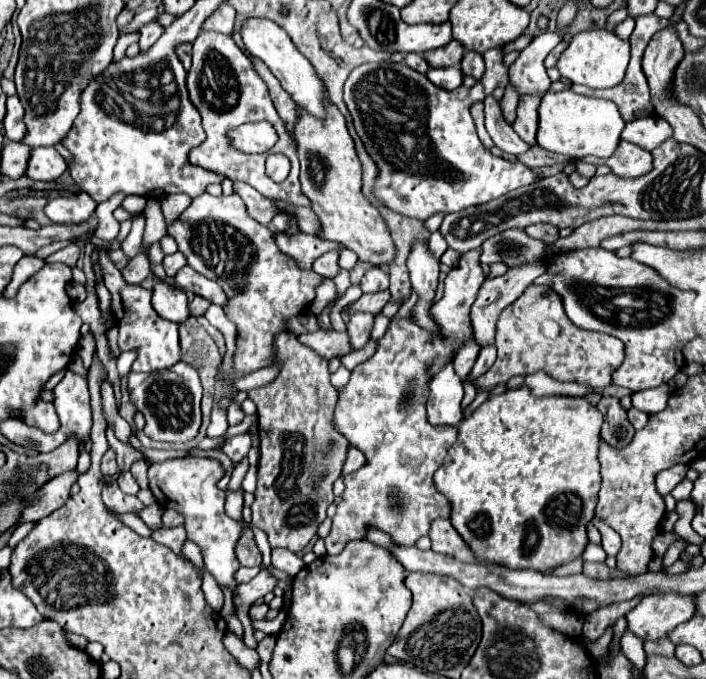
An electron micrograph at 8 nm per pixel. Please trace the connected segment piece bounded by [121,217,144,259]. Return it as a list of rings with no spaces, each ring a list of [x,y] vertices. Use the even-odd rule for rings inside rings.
[[[144,217],[134,219],[132,229],[128,233],[128,237],[122,241],[122,251],[126,255],[126,259],[132,259],[134,255],[140,253],[140,245],[142,245],[142,233],[144,233]]]

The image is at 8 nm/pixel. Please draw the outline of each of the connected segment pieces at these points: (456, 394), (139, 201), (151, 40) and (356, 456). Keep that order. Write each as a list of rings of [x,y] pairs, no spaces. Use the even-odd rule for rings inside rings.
[[[448,363],[440,373],[436,373],[430,381],[430,397],[428,397],[428,423],[430,425],[450,425],[456,427],[462,421],[462,381]]]
[[[138,195],[126,196],[121,206],[124,207],[128,212],[143,211],[146,207],[147,200],[145,197]]]
[[[150,21],[150,23],[146,23],[142,29],[140,29],[140,53],[142,51],[148,51],[158,39],[160,39],[160,35],[164,33],[164,29],[156,23],[156,21]]]
[[[350,447],[348,449],[348,455],[346,455],[346,463],[344,463],[344,471],[342,471],[342,475],[346,475],[346,473],[352,473],[354,469],[360,469],[362,465],[364,465],[364,457],[362,457],[362,453],[358,451],[358,449],[354,449],[354,447]]]

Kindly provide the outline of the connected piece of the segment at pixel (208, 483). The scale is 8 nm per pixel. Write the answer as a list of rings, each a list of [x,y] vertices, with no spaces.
[[[184,457],[184,459],[172,459],[164,463],[150,465],[148,477],[150,477],[150,489],[154,497],[160,503],[160,493],[164,495],[164,507],[176,509],[186,517],[186,533],[188,539],[200,545],[206,569],[216,577],[218,585],[228,585],[230,589],[236,587],[234,583],[234,573],[240,567],[234,547],[236,541],[240,539],[242,527],[248,527],[246,523],[238,523],[230,519],[224,513],[224,497],[226,493],[216,487],[216,481],[224,475],[222,465],[216,459],[210,457]]]

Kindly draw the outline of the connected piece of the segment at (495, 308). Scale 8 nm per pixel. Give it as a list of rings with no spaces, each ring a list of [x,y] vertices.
[[[528,263],[526,267],[520,265],[520,267],[514,267],[514,269],[508,269],[504,275],[484,281],[484,285],[482,285],[480,293],[478,293],[476,303],[472,305],[474,339],[476,339],[476,343],[478,343],[480,347],[486,347],[486,345],[492,345],[492,343],[494,343],[496,321],[498,321],[500,311],[504,311],[510,303],[514,303],[514,299],[518,299],[518,295],[522,295],[522,291],[526,291],[526,287],[532,285],[534,279],[540,277],[544,271],[546,271],[546,267],[542,267],[542,263]]]

